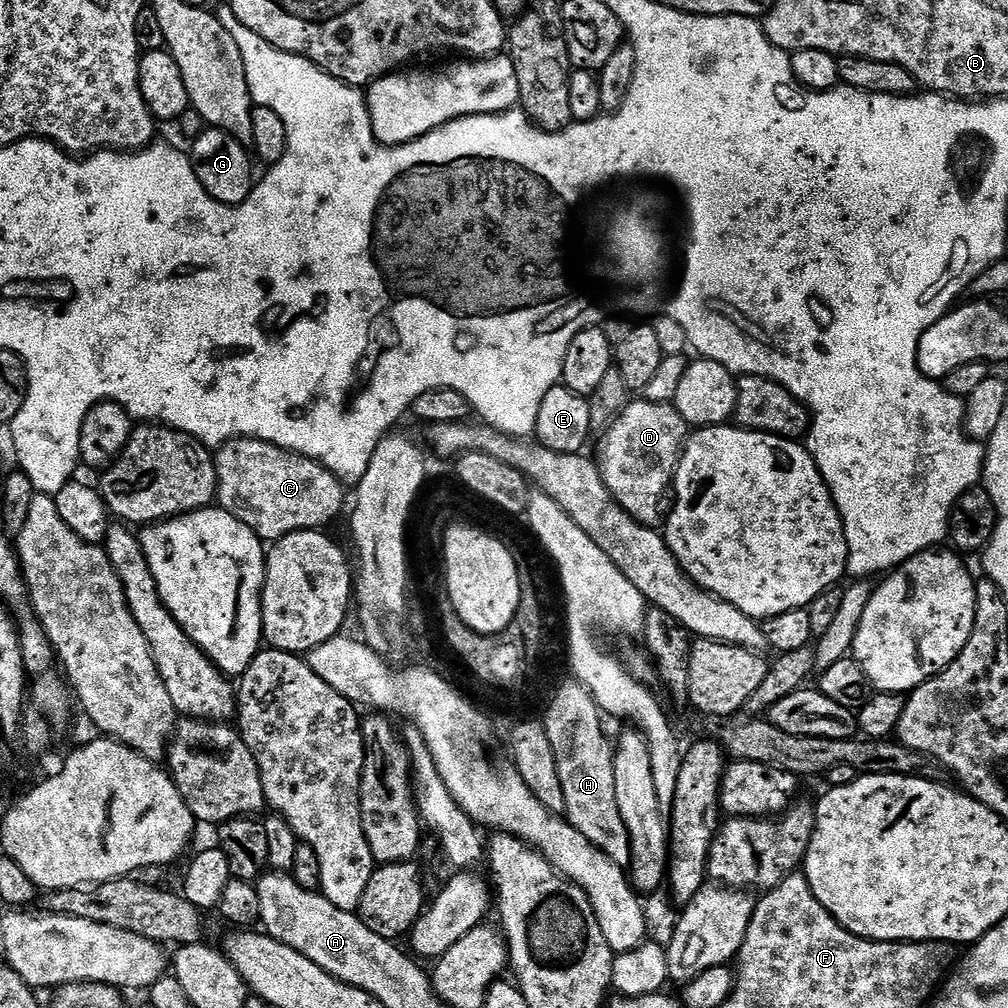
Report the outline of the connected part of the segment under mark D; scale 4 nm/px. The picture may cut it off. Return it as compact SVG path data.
M647 398L633 399L620 411L616 421L603 429L604 437L594 453L597 470L622 510L641 526L663 529L676 467L680 465L680 453L689 435L690 426L678 414L675 403L662 404Z

